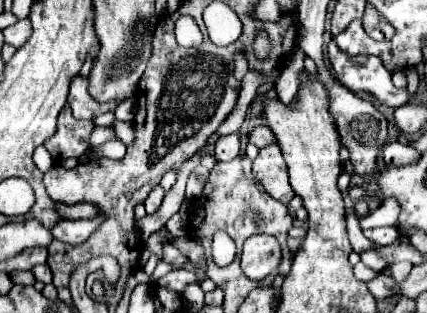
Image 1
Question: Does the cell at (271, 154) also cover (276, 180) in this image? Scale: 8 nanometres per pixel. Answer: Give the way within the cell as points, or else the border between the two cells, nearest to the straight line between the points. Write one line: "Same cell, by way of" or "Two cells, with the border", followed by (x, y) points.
Same cell, by way of (273, 167)

